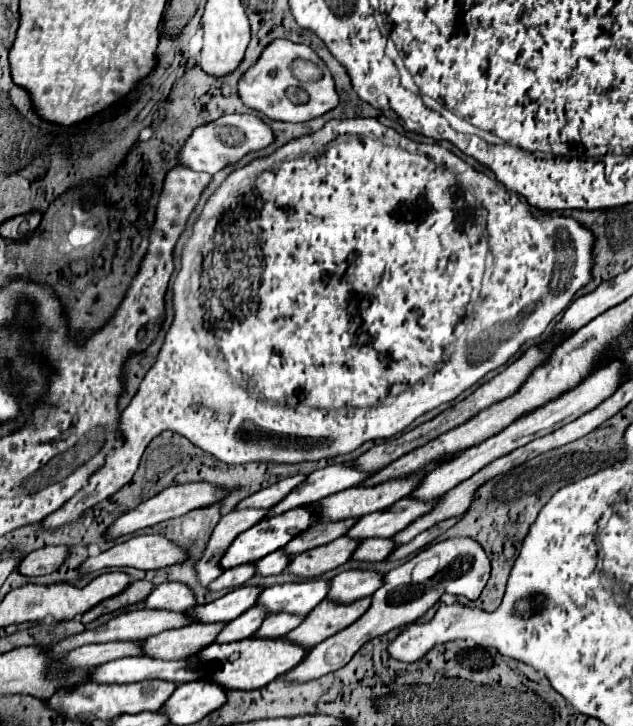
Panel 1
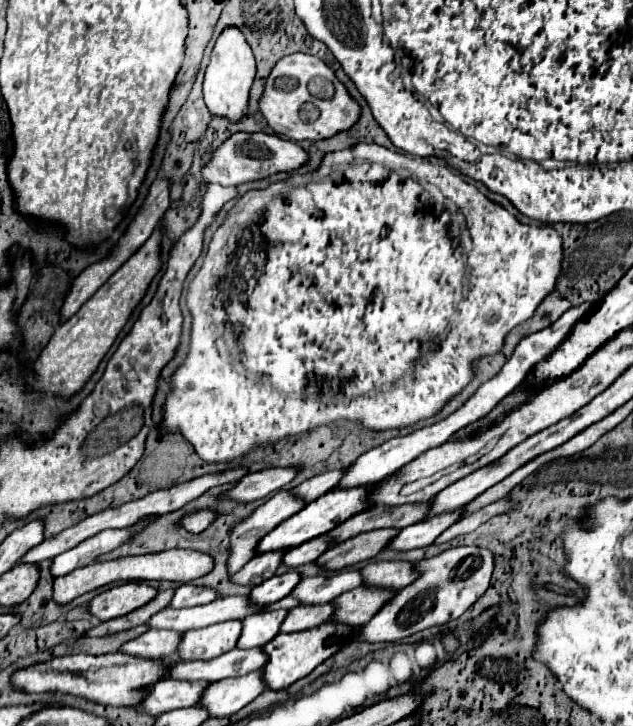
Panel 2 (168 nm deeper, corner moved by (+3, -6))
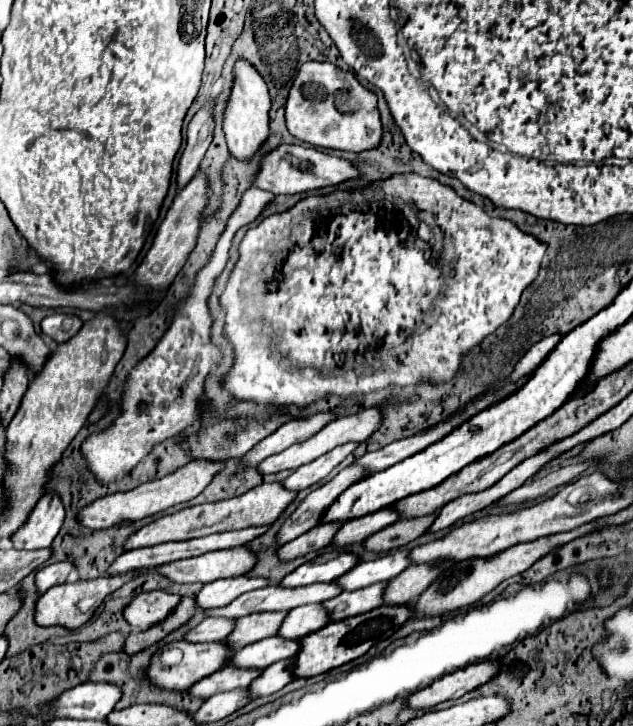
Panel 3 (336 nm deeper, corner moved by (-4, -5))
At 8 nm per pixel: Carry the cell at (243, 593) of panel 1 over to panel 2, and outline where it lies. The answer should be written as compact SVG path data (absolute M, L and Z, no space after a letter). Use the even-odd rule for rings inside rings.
M285 572L281 576L273 576L273 578L265 580L263 584L253 586L253 590L249 592L249 602L253 602L253 606L257 606L257 608L275 604L277 600L285 598L289 594L289 590L293 590L293 586L297 586L299 580L301 580L301 576L297 572Z

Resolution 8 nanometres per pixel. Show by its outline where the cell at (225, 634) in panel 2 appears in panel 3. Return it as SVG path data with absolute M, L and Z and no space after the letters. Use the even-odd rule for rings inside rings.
M278 611L278 613L252 613L248 617L240 617L236 621L232 635L228 635L226 643L232 647L232 651L236 651L242 649L244 645L272 637L278 633L286 615L288 615L286 611Z

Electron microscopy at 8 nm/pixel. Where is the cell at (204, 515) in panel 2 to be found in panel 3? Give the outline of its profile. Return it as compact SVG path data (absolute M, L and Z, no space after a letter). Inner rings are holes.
M262 483L242 497L218 501L218 503L206 503L206 505L194 505L194 507L184 507L172 515L160 517L148 525L144 525L140 531L132 533L132 537L126 539L124 551L132 549L142 549L142 547L152 547L168 541L186 541L186 539L196 539L196 537L206 537L212 533L222 533L222 531L238 531L244 527L256 527L256 525L270 525L274 523L286 507L296 499L296 491L286 489L282 483Z

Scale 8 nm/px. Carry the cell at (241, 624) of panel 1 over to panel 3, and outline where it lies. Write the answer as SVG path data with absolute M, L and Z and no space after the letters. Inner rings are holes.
M302 605L288 613L278 635L302 639L310 633L316 633L318 629L322 629L328 623L330 623L328 611L322 605Z

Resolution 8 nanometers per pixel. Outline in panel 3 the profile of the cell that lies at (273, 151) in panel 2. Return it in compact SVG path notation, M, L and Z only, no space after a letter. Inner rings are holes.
M280 145L272 153L268 153L262 161L262 169L256 175L254 185L270 191L274 195L294 195L294 193L308 193L324 187L334 187L344 181L358 179L360 171L342 157L334 157L322 151L316 151L312 147L302 147L302 145Z

